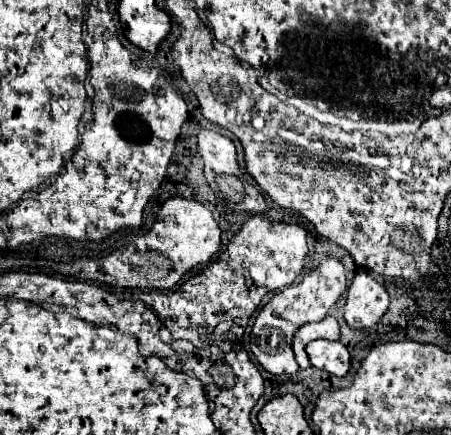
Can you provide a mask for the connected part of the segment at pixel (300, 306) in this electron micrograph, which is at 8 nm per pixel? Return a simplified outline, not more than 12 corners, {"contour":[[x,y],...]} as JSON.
{"contour":[[326,257],[258,313],[250,351],[272,375],[292,375],[296,331],[322,321],[346,289]]}

